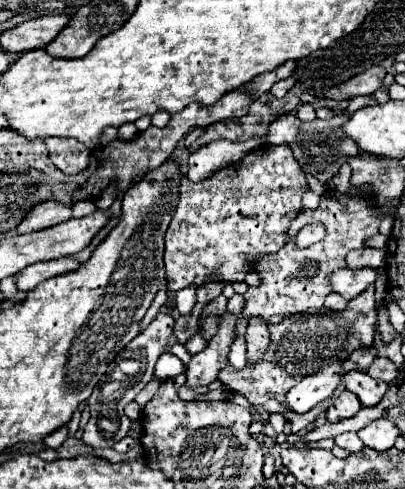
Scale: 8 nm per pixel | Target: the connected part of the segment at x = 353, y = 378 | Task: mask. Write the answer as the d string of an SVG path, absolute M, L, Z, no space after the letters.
M350 371L346 373L344 377L344 383L346 383L346 389L352 391L360 403L364 407L372 407L376 405L384 393L388 391L388 383L386 381L380 381L380 379L372 379L368 373L364 371Z

